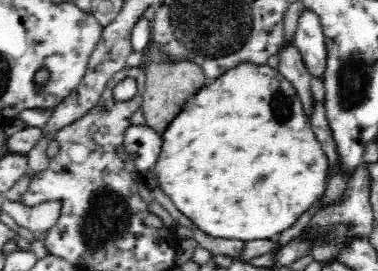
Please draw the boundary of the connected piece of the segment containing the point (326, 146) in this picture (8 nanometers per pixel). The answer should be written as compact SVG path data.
M316 101L315 106L313 108L313 113L309 118L311 125L313 126L314 135L316 135L316 139L322 145L322 151L324 155L327 156L328 165L327 165L327 190L325 194L312 204L316 211L318 208L321 208L322 200L326 198L326 194L328 194L328 187L330 186L330 180L336 176L336 173L344 173L347 176L347 183L356 176L356 172L358 172L359 168L352 169L344 169L344 167L340 167L340 153L338 153L338 148L336 146L336 141L334 140L334 134L332 129L330 128L324 104L321 101Z

